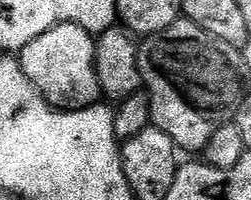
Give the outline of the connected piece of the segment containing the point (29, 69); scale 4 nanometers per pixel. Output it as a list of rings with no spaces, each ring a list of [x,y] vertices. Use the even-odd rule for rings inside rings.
[[[60,23],[35,37],[19,53],[23,73],[37,92],[58,111],[84,111],[98,102],[101,95],[99,56],[94,36],[74,23]]]

